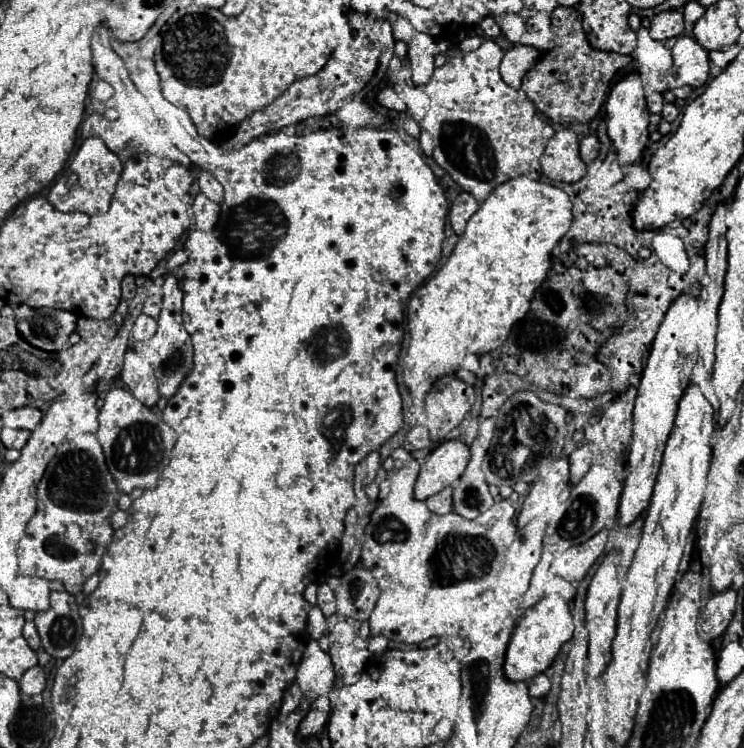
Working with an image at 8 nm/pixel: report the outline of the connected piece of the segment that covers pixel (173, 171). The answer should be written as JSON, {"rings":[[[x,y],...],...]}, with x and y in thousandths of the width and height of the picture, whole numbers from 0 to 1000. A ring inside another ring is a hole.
{"rings":[[[231,218],[231,221],[223,226],[220,242],[223,242],[223,250],[226,250],[234,261],[247,261],[247,258],[253,258],[253,255],[261,250],[263,237],[258,234],[255,223],[242,221],[242,218]]]}

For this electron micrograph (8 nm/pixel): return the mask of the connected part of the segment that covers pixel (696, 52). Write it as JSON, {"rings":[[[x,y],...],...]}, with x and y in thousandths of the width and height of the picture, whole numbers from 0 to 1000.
{"rings":[[[914,49],[909,63],[903,66],[906,74],[906,90],[898,100],[901,116],[914,114],[930,114],[937,119],[949,114],[954,102],[952,68],[944,66],[933,52]]]}

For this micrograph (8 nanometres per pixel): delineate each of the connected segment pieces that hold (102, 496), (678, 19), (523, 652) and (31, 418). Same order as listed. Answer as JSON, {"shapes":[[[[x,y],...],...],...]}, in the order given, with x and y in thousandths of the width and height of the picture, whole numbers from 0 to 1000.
{"shapes":[[[[110,579],[89,590],[54,640],[51,683],[38,697],[24,731],[24,766],[65,777],[78,774],[91,793],[108,793],[113,777],[134,761],[137,742],[151,718],[148,691],[159,680],[159,667],[161,654],[142,627],[129,582]]],[[[890,15],[876,25],[874,47],[884,55],[895,55],[901,49],[914,49],[919,41],[922,25],[914,15]]],[[[750,793],[734,795],[723,809],[718,809],[699,825],[680,873],[680,889],[677,889],[680,902],[691,910],[696,908],[710,910],[720,900],[734,897],[753,876],[755,862],[763,860],[769,852],[772,852],[772,825],[766,806],[758,798],[750,798]]],[[[46,544],[19,547],[19,549],[8,549],[3,555],[3,566],[16,574],[43,576],[54,563],[56,563],[56,552],[54,552],[54,547],[46,547]]]]}

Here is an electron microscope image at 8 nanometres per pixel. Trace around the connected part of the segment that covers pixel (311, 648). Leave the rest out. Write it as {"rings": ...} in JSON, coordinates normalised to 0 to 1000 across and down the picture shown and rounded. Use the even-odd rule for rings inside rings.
{"rings":[[[417,857],[409,873],[409,881],[398,894],[398,910],[409,932],[414,934],[422,934],[427,929],[444,932],[446,908],[449,908],[449,900],[446,900],[444,876],[435,873],[425,857]]]}

